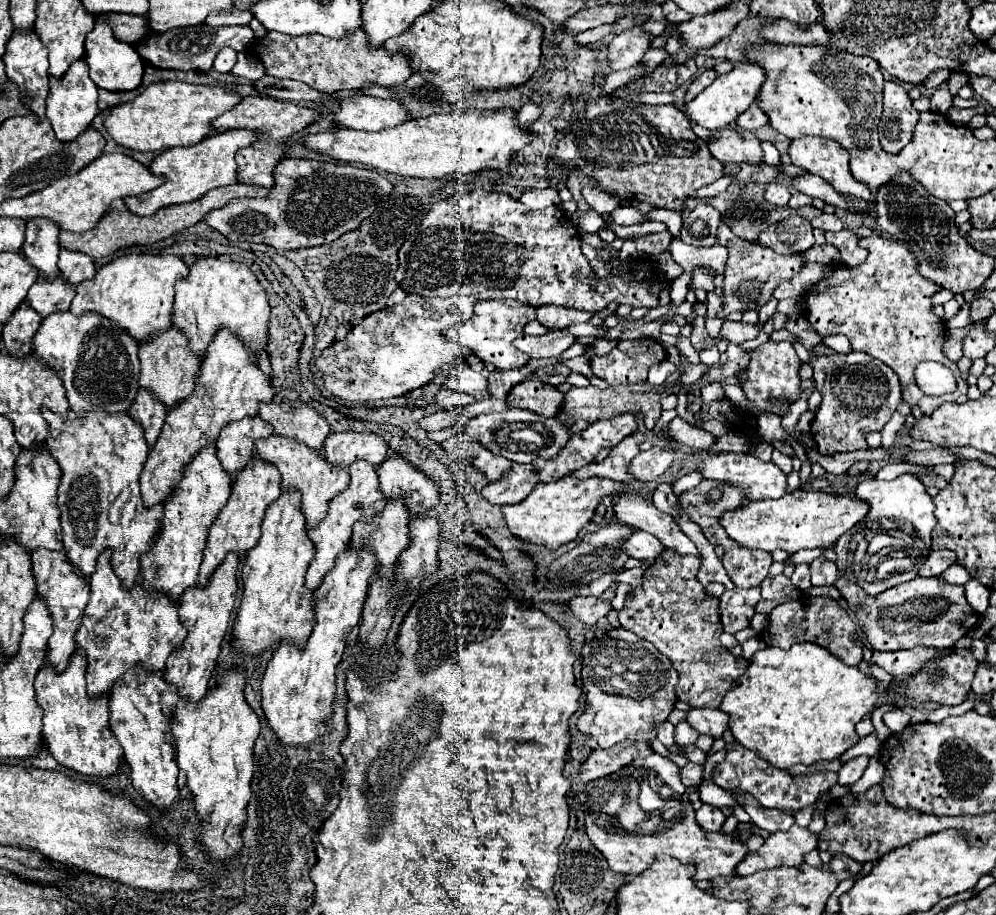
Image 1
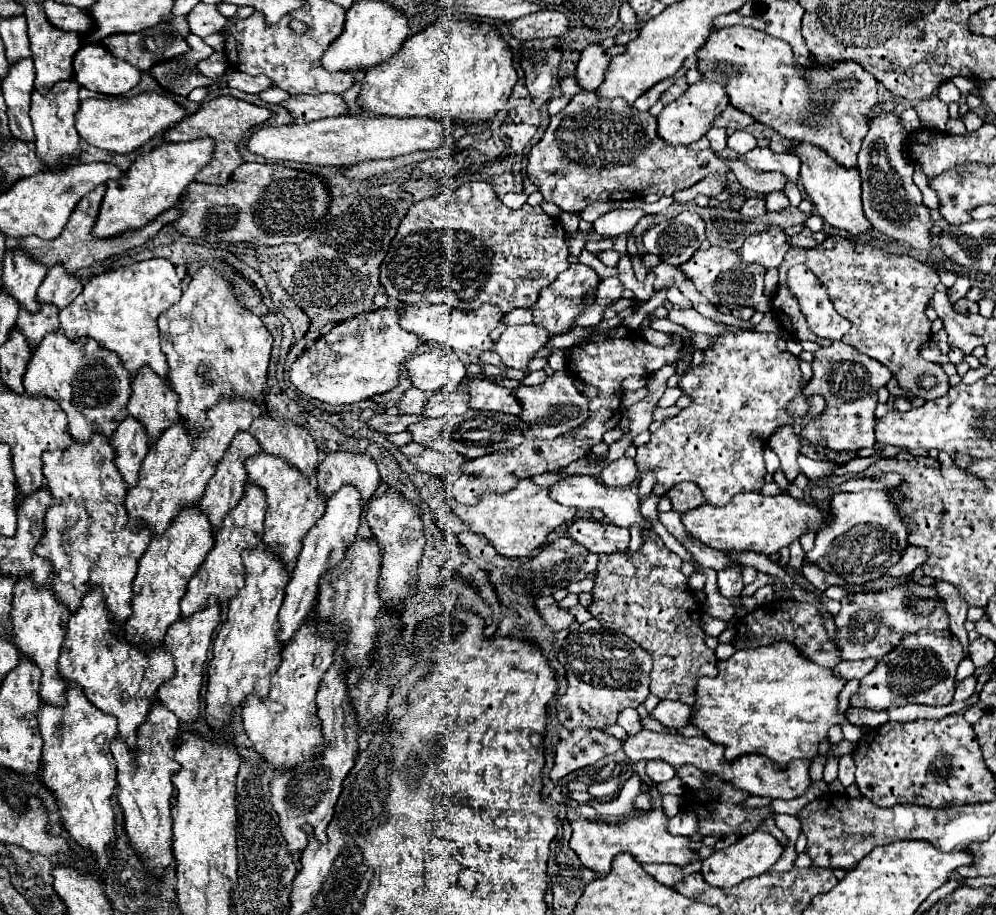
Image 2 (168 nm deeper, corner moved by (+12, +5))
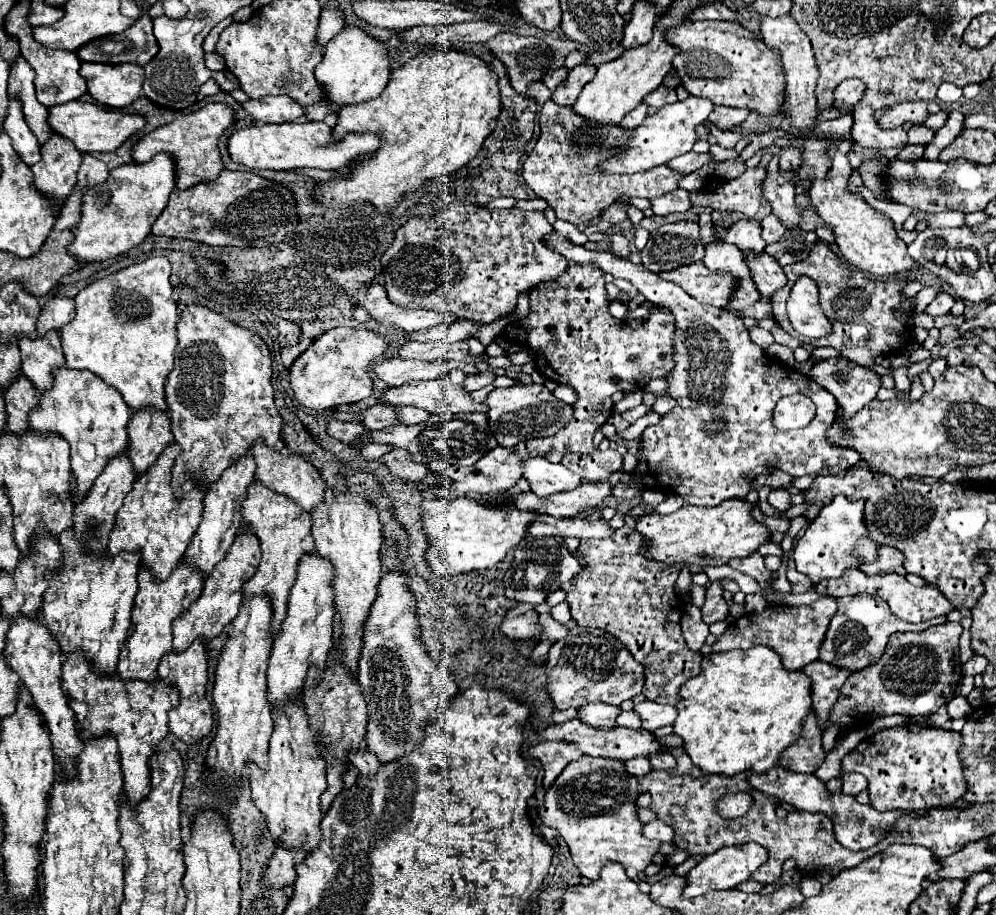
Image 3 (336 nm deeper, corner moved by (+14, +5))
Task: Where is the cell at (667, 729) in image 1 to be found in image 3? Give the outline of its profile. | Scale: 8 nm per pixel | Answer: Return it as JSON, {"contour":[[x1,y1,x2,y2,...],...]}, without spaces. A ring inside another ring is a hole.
{"contour":[[593,702,585,708,579,710,579,718,595,728,613,728,615,726,615,718,621,714,619,706,611,706,611,704,603,704,603,702]]}

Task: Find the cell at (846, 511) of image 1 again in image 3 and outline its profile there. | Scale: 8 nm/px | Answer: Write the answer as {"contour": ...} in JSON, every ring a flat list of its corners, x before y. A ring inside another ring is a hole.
{"contour":[[729,498,713,508,701,506,681,506,673,514,645,514,637,518,637,530,653,544,647,552,649,558,661,560,665,564,697,564,697,566,721,566,733,558,745,558,759,550,761,544,771,540,769,528,755,520,755,504,747,500]]}

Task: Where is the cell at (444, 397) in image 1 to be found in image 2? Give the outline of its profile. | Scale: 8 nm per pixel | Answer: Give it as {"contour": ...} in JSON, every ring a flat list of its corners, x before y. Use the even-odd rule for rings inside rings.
{"contour":[[409,388,409,390,401,396,401,400,399,400,399,404,397,404,397,410,399,410,399,414,417,416,417,414,421,414,421,410,423,410,425,404,427,404,427,394,425,394,423,390]]}

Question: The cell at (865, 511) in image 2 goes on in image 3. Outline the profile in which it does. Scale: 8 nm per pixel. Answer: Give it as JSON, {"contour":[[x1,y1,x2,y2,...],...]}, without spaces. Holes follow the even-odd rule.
{"contour":[[835,496,821,508,817,518,809,524,803,538,793,548,793,560,801,574,807,574,813,584,825,578,839,578,845,570,857,568,863,562,877,560,879,544,869,540,869,528,865,524,865,502,849,500,847,496]]}

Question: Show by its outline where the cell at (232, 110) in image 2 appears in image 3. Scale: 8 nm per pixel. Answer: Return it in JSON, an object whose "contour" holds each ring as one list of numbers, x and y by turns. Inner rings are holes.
{"contour":[[209,102,197,112,175,118,171,124,159,126,157,130,145,134,139,144,133,148,135,162,149,162,157,152,169,152,177,160,177,188,185,190,203,180,215,180,223,170,223,160,219,154,219,138,231,126,235,126,237,118,231,106,221,102]]}

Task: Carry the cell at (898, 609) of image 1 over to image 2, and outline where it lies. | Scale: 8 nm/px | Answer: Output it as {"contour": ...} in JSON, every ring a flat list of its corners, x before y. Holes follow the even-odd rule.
{"contour":[[899,586,899,588,885,590,885,592,841,598,841,610,835,616,835,628,837,628,835,644,841,652,841,660,863,660,863,658,879,660,887,652,891,652,895,648,895,644,899,644,899,640,907,634,915,634,921,628,947,630,949,616,945,612,943,604,939,604,937,612,931,616,925,616,925,618,913,616,905,608,905,590,903,590,903,586]]}

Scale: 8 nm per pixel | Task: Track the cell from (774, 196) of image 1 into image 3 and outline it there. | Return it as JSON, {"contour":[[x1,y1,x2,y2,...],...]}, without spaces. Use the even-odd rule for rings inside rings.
{"contour":[[747,218,747,220,735,222,727,230,723,240,729,242,729,244,737,244,743,254,761,252,765,248,765,240,761,238,761,224,755,218]]}

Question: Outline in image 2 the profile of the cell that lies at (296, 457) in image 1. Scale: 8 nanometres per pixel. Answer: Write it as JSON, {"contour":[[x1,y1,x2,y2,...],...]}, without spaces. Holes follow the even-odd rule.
{"contour":[[269,454,253,456,245,462,245,470,249,484,259,486,265,492,265,500,267,500,263,544,267,544,267,548,283,560,287,572,291,574,301,550,301,540,323,516,325,500,319,496,311,480,307,480,299,470,291,468,287,462,279,460,277,456,269,456]]}

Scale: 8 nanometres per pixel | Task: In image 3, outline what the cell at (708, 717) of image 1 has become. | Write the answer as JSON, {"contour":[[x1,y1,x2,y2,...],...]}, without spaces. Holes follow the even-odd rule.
{"contour":[[649,700,635,704,635,712,641,716,641,728,645,728,649,732,653,732,661,726,669,726,677,718,675,706,663,706,663,704,655,704]]}

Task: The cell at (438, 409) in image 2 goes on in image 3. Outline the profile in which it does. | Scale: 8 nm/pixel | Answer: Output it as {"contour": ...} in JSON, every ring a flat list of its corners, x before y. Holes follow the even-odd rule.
{"contour":[[403,406,399,408,399,420,401,424,419,424,423,420,429,420,429,412,423,410,423,408,417,408,417,406]]}

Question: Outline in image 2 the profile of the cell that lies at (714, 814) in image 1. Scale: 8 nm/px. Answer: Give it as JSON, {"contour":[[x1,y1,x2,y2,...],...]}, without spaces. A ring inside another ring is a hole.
{"contour":[[679,812,675,818,669,820,667,824,667,832,673,832,673,836,691,836,697,832,697,816,687,814,687,812]]}

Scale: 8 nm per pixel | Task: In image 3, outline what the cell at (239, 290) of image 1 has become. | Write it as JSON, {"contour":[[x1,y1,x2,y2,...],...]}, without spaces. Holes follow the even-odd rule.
{"contour":[[189,304,181,312,177,340,175,368,165,384,173,438,183,448,173,466,173,480,197,478,207,488,257,438,263,438,267,446,279,446,277,442,281,442,281,416,273,404,269,348,253,330,201,304]]}

